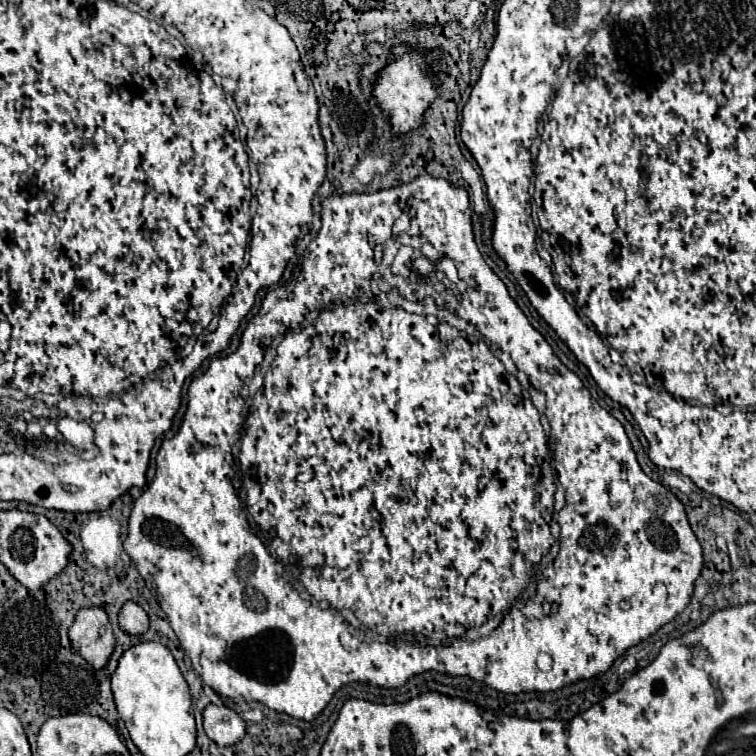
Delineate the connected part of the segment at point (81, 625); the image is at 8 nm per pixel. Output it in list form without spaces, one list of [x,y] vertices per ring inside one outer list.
[[[90,606],[78,610],[68,630],[74,652],[78,652],[94,668],[104,668],[114,652],[114,632],[102,608]]]

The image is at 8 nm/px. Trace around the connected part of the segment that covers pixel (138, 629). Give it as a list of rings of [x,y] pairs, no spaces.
[[[126,602],[118,614],[120,628],[128,634],[142,634],[148,630],[148,614],[136,604],[136,602]]]

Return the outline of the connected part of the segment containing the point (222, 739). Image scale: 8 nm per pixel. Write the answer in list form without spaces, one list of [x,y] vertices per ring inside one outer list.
[[[208,704],[204,708],[204,730],[210,740],[214,740],[220,746],[228,746],[238,742],[244,732],[244,720],[238,712],[230,710],[228,706],[216,706]]]

